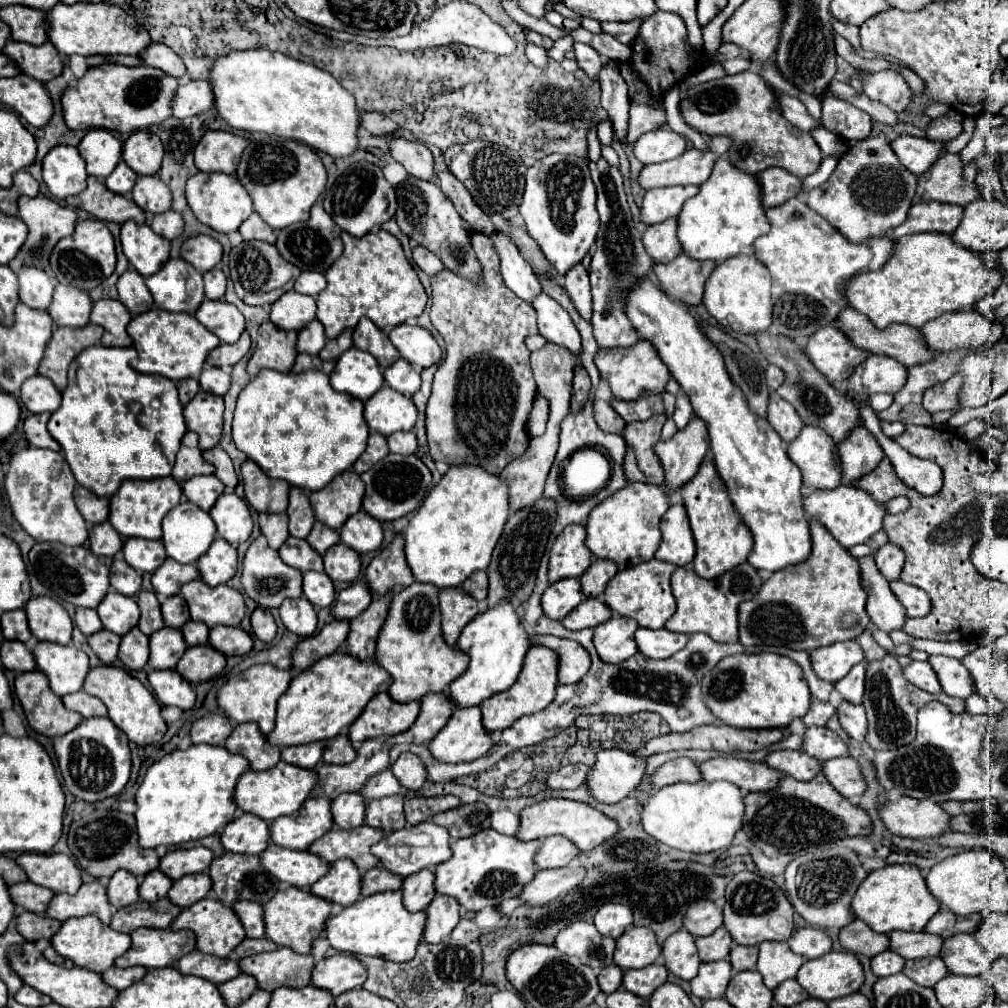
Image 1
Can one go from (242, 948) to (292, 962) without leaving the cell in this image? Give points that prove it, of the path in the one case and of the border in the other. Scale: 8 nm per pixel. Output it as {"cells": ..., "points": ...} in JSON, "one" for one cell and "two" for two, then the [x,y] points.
{"cells":"two","points":[[240,960],[244,959],[245,957],[250,957],[251,955],[256,955],[257,953],[275,951],[275,949],[278,949],[278,946]]}

